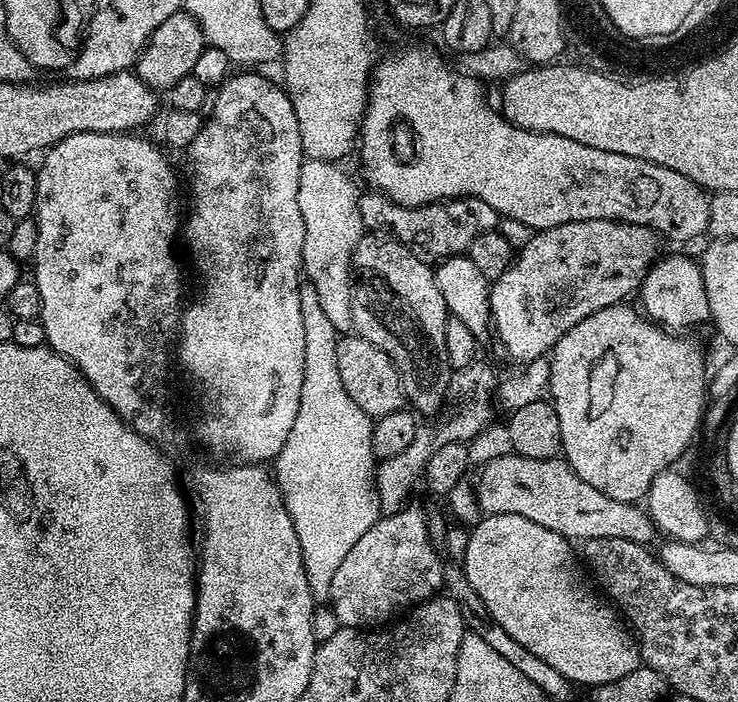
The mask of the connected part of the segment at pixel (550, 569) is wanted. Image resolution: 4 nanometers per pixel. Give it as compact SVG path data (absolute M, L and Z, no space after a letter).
M518 514L485 515L469 532L472 533L468 536L468 545L464 548L464 561L462 561L464 577L468 579L470 586L474 586L478 598L482 600L486 610L494 618L494 622L498 622L498 626L502 626L502 630L506 630L506 634L510 634L510 638L514 638L514 642L526 646L526 650L530 650L530 654L538 654L538 658L542 658L542 662L554 666L554 670L558 670L576 686L617 682L618 678L625 677L626 674L630 674L631 671L641 666L640 645L636 643L635 635L630 631L629 625L618 615L617 609L599 591L596 593L588 589L587 582L580 577L580 568L576 565L575 554L572 553L571 546L573 545L567 539L555 533L554 530L540 526Z

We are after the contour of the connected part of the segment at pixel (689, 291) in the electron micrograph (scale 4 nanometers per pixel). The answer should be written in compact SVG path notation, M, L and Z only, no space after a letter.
M661 255L638 289L639 307L648 319L677 334L696 328L710 317L710 302L706 298L706 282L699 265L686 256Z

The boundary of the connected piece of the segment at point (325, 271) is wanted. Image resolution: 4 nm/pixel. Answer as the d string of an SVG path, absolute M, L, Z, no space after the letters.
M305 159L302 174L298 178L298 210L302 210L304 223L304 263L303 275L318 290L319 301L323 313L330 318L330 323L337 333L348 334L352 327L352 252L356 243L365 235L366 229L360 217L360 196L356 192L356 184L340 169L339 163L331 160Z

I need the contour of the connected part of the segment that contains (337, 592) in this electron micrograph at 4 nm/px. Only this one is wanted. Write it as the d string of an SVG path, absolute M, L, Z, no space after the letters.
M411 504L378 519L354 544L334 574L328 604L337 625L372 628L434 596L444 581L444 564L434 547L425 513Z

